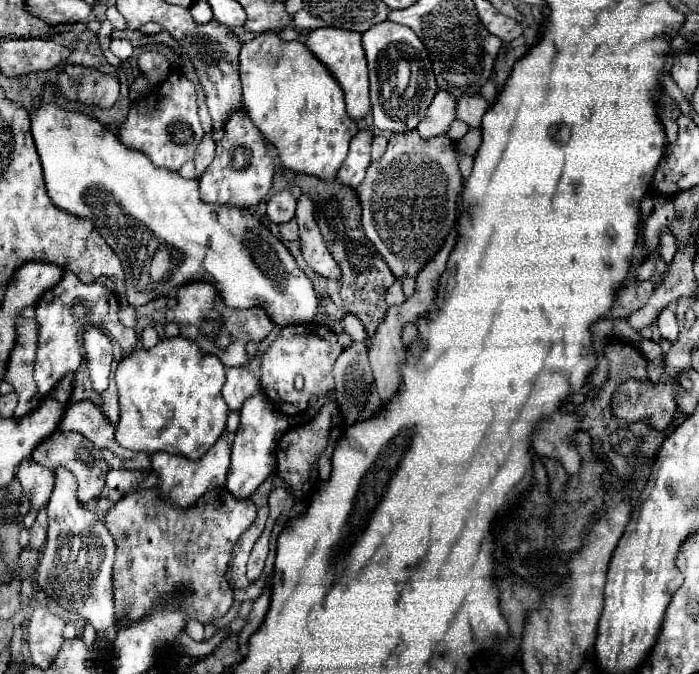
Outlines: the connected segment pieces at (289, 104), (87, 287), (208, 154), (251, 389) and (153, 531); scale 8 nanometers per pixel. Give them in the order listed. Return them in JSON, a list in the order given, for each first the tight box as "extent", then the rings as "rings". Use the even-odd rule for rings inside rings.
[{"extent":[240,32,358,180],"rings":[[[266,32],[242,44],[240,82],[244,110],[278,150],[284,168],[334,180],[358,126],[344,112],[342,88],[326,66],[302,42],[284,42],[276,32]]]},{"extent":[34,270,138,394],"rings":[[[68,270],[62,274],[62,280],[48,290],[36,304],[36,320],[40,324],[38,328],[38,356],[34,366],[34,380],[40,390],[40,394],[48,394],[62,376],[76,372],[76,368],[82,364],[82,352],[78,346],[78,332],[84,324],[102,326],[104,332],[112,338],[116,338],[124,352],[132,352],[138,344],[138,332],[126,332],[124,324],[118,320],[120,302],[114,292],[110,292],[104,284],[82,284],[76,274],[70,274]]]},{"extent":[194,132,216,178],"rings":[[[212,132],[208,133],[208,136],[204,136],[202,138],[202,142],[200,142],[200,146],[197,147],[198,154],[196,154],[196,158],[194,158],[194,164],[196,164],[196,174],[198,174],[198,178],[200,178],[200,174],[208,168],[208,164],[214,160],[216,153],[216,143],[212,139]]]},{"extent":[222,368,260,410],"rings":[[[228,368],[222,396],[230,410],[240,410],[242,402],[260,392],[260,382],[248,368]]]},{"extent":[104,488,256,624],"rings":[[[144,488],[132,494],[126,494],[120,502],[116,502],[104,522],[110,534],[116,540],[116,562],[114,562],[114,598],[116,598],[116,616],[120,624],[132,624],[148,614],[156,604],[172,598],[172,592],[180,588],[192,590],[188,598],[188,616],[208,624],[228,612],[232,606],[232,588],[226,580],[226,568],[230,562],[232,546],[242,536],[242,532],[254,522],[256,506],[252,500],[238,500],[226,488],[218,488],[206,492],[194,506],[180,508],[174,506],[170,500],[160,496],[158,488]]]}]

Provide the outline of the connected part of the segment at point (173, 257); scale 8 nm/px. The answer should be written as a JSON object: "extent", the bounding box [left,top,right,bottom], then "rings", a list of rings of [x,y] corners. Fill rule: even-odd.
{"extent":[30,84,318,326],"rings":[[[44,84],[42,100],[30,114],[32,136],[42,162],[48,196],[58,208],[90,218],[102,238],[120,256],[126,300],[130,306],[148,304],[150,300],[166,296],[170,288],[200,280],[214,284],[226,306],[262,306],[278,326],[314,320],[318,298],[312,282],[304,270],[300,270],[288,248],[260,220],[256,220],[248,210],[230,204],[220,204],[214,212],[214,204],[208,204],[198,196],[198,180],[188,180],[178,172],[156,168],[146,154],[124,146],[118,132],[108,132],[102,122],[82,114],[80,110],[62,108],[56,102],[54,92],[52,84]]]}

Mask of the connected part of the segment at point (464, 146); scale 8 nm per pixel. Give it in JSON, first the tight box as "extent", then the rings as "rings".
{"extent":[458,128,480,156],"rings":[[[468,128],[468,132],[464,134],[464,138],[458,142],[458,148],[460,150],[464,150],[466,154],[470,154],[470,156],[474,156],[476,154],[476,150],[478,150],[478,146],[480,146],[480,130],[478,128]]]}

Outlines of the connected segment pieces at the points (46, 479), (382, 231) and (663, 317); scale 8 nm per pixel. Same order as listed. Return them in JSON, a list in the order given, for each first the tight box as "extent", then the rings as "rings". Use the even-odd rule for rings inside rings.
[{"extent":[16,458,54,510],"rings":[[[24,458],[16,468],[16,478],[26,490],[34,510],[40,510],[42,506],[46,506],[54,486],[54,474],[46,466],[34,462],[34,458]]]},{"extent":[356,130,462,278],"rings":[[[416,130],[392,134],[384,156],[368,166],[364,182],[356,188],[362,206],[362,226],[368,240],[382,254],[382,258],[386,260],[388,268],[396,278],[402,276],[414,278],[418,270],[426,266],[426,262],[430,262],[430,258],[434,258],[434,254],[440,250],[452,226],[456,224],[460,184],[462,174],[458,170],[456,144],[446,134],[440,134],[436,138],[422,138]]]},{"extent":[656,310,680,344],"rings":[[[662,310],[658,320],[656,320],[656,326],[662,334],[662,338],[670,340],[672,344],[678,340],[678,334],[680,334],[680,326],[678,326],[678,320],[676,320],[676,314],[672,310]]]}]

